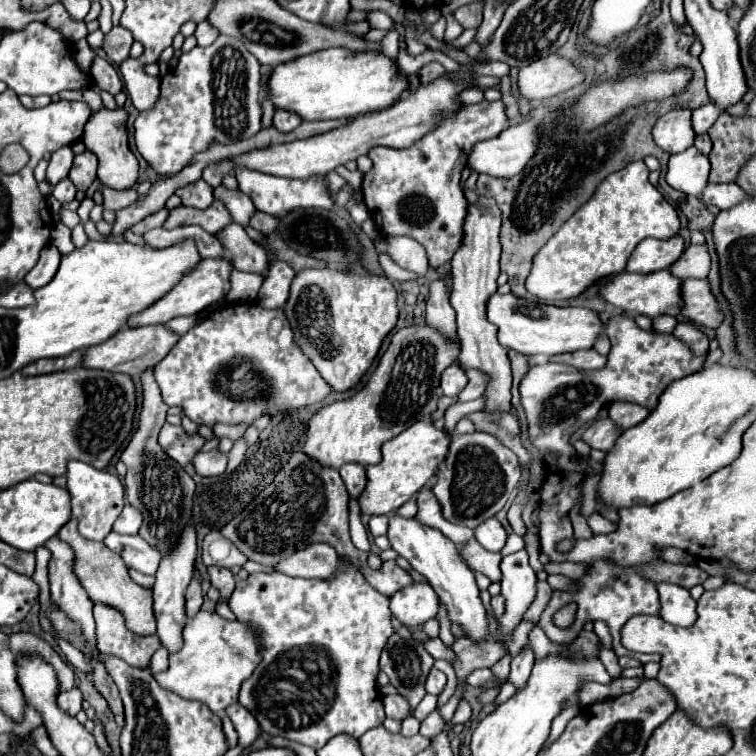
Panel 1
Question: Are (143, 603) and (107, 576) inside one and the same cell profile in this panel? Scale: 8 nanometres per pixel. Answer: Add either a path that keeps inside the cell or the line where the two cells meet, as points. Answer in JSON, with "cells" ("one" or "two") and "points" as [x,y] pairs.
{"cells":"one","points":[[121,601]]}

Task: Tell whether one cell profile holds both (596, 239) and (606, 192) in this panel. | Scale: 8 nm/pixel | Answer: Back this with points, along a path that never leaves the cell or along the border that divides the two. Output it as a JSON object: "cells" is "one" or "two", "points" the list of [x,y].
{"cells":"one","points":[[595,220]]}

